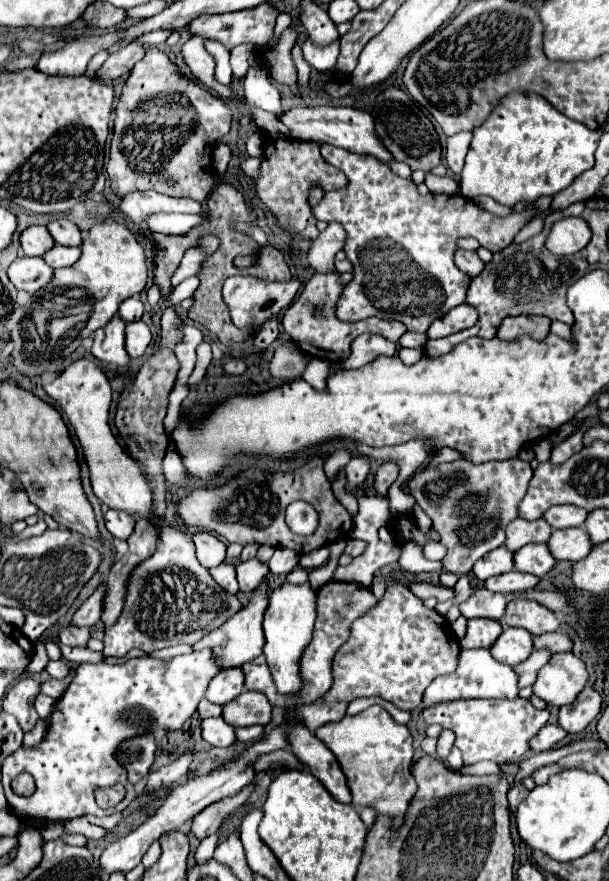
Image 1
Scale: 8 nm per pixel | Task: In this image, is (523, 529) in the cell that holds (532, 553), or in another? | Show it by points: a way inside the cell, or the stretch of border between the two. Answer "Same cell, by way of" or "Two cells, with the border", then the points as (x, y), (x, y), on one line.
Two cells, with the border (514, 551), (524, 548), (527, 544), (548, 543)

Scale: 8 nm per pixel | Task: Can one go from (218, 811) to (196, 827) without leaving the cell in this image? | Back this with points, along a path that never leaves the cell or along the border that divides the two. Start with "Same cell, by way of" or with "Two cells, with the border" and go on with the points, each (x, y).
Same cell, by way of (207, 821)

